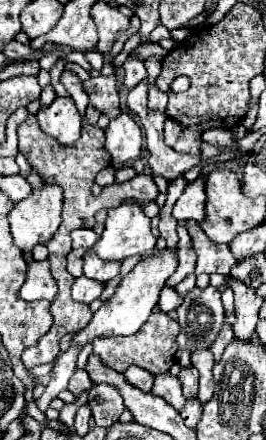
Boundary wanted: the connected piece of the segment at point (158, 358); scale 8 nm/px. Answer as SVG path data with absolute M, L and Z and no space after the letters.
M154 310L146 320L146 324L134 336L126 336L126 338L104 336L104 338L96 338L92 344L94 344L94 354L98 354L102 362L106 362L106 366L110 366L112 370L124 372L128 366L140 366L152 374L162 374L162 372L168 372L170 366L174 364L174 354L178 350L178 344L176 344L178 334L180 334L178 322L168 318L168 314Z

